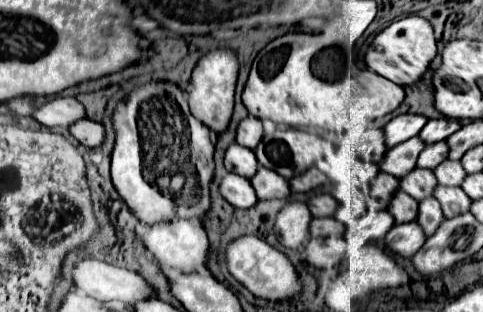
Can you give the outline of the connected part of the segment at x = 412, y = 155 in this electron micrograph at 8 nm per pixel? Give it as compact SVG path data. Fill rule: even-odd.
M418 136L406 140L404 144L398 144L396 148L390 148L388 156L384 156L382 170L388 174L394 174L398 178L410 174L416 168L416 160L418 160L418 154L422 152L422 148L424 148L424 142Z

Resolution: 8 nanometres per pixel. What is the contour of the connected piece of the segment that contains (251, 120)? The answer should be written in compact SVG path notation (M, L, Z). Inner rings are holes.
M248 116L244 118L240 124L238 124L238 132L236 132L236 142L244 148L250 148L254 150L260 140L264 136L264 130L262 130L262 122L254 116Z

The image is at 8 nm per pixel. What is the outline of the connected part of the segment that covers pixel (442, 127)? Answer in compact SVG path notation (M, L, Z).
M436 118L436 120L428 120L428 124L422 128L422 132L418 134L426 144L434 144L440 140L446 140L450 134L454 134L456 130L460 130L460 122L458 120L450 120L450 118Z

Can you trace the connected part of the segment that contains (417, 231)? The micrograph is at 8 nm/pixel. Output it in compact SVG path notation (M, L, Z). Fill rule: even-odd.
M418 222L396 224L396 228L392 228L392 232L388 232L388 236L384 236L384 244L392 252L402 254L406 258L414 256L424 246L424 242L426 242L426 234Z

